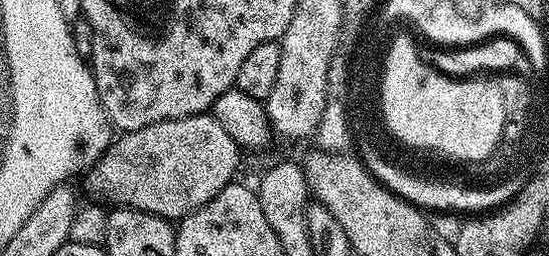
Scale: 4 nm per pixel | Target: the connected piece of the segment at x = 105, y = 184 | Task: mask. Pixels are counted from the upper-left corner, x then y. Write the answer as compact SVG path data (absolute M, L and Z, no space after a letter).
M212 113L192 114L186 118L163 120L147 128L126 130L114 137L104 154L88 167L84 175L85 186L95 197L110 202L110 207L126 206L139 212L151 212L160 218L180 220L203 208L203 204L219 196L219 192L223 192L223 188L236 179L233 177L237 174L241 154L242 147L237 146L231 136L227 136L223 124L214 120Z

